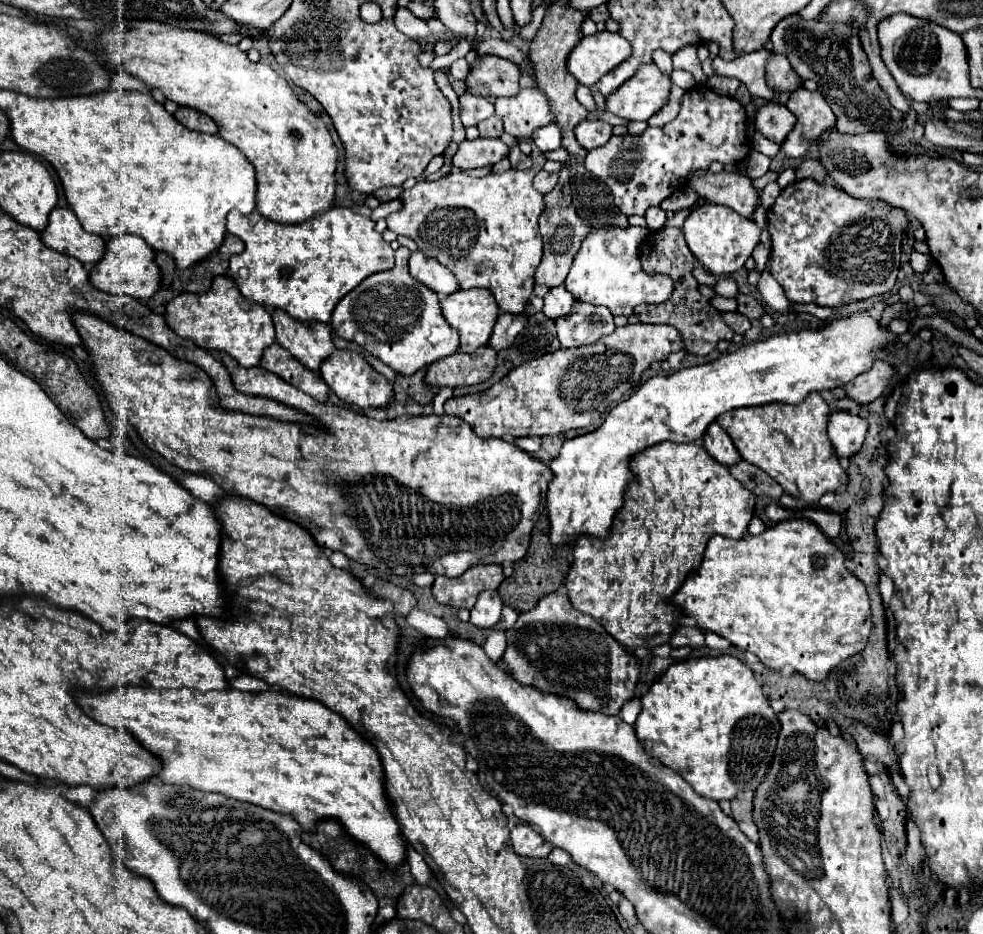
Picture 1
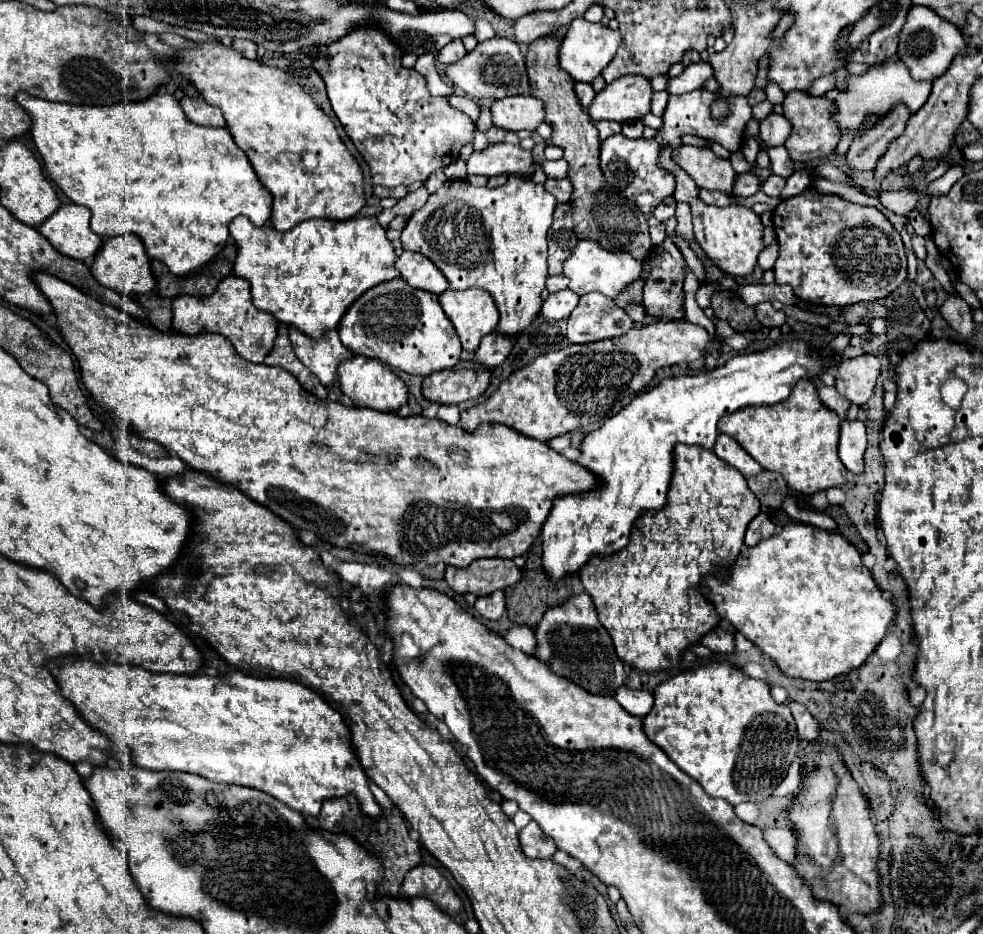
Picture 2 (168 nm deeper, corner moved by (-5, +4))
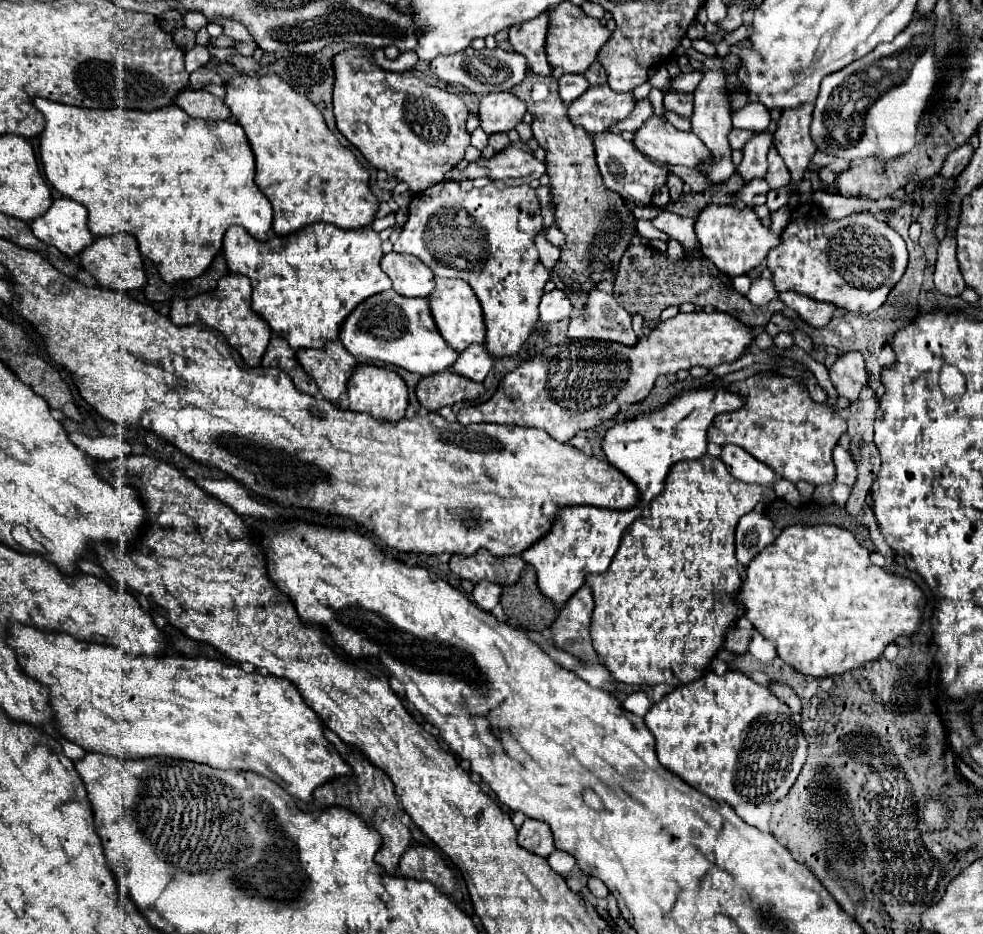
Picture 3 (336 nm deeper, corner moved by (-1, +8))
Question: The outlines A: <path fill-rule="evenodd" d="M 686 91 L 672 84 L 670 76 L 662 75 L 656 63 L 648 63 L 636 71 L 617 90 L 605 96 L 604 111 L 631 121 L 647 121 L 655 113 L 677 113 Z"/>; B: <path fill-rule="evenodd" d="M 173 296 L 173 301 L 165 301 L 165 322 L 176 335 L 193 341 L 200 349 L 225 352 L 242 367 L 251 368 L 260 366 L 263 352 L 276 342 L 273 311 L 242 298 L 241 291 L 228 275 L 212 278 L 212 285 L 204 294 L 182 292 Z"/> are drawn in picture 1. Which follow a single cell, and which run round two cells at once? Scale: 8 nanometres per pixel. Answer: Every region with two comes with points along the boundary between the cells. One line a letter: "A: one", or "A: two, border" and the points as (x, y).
A: two, border (672, 84), (668, 90), (666, 101), (657, 112)
B: one

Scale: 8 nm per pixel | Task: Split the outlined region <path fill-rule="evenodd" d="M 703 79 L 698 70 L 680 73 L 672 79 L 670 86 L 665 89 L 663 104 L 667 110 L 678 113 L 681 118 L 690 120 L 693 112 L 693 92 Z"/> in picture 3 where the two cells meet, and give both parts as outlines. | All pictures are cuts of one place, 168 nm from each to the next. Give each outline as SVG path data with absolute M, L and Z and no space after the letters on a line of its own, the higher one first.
M698 70L680 73L672 79L665 92L681 93L681 95L693 95L696 86L703 79L703 74Z
M665 92L663 100L663 104L667 110L675 111L681 118L690 120L693 112L693 95Z

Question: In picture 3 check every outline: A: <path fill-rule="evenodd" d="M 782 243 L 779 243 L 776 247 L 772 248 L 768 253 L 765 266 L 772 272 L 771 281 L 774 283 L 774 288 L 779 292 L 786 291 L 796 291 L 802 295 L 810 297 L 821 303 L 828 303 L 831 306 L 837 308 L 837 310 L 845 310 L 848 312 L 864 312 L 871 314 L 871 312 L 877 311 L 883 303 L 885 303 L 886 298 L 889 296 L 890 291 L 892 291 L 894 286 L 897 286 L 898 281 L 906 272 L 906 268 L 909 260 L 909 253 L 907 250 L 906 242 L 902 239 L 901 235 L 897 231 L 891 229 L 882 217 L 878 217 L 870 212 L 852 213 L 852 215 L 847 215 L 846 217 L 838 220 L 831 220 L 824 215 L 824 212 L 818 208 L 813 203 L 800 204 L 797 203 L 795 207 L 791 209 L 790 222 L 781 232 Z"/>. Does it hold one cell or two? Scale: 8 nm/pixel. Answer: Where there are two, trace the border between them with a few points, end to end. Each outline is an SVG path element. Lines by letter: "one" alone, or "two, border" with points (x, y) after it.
A: one

